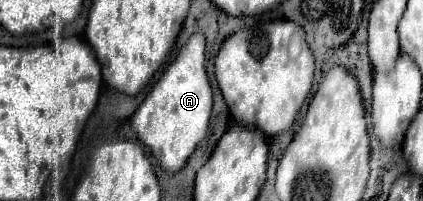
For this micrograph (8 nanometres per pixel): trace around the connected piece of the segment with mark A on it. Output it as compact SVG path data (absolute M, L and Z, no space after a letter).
M195 32L177 52L177 56L167 64L157 84L151 88L141 106L131 116L133 132L145 146L151 148L161 168L167 172L181 170L187 158L193 154L197 142L203 140L207 132L213 94L203 64L205 64L205 36L201 36L201 32Z

